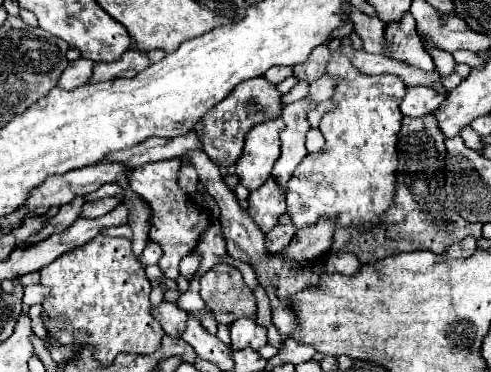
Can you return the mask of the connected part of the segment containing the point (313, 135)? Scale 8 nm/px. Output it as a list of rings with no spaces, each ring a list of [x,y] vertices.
[[[312,128],[308,132],[308,136],[306,136],[306,148],[308,148],[308,152],[318,152],[322,146],[324,146],[324,138],[322,138],[320,130]]]

